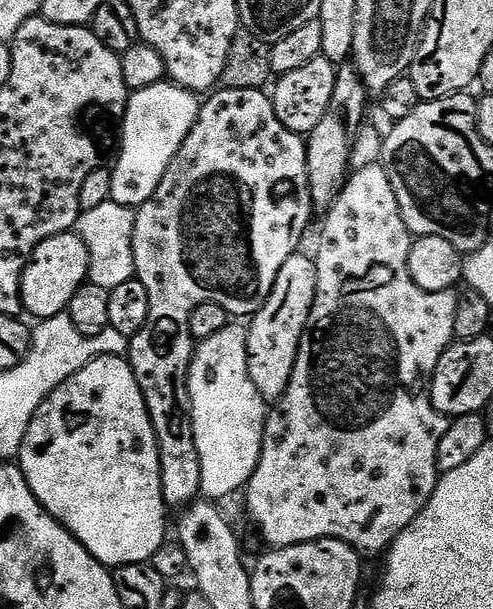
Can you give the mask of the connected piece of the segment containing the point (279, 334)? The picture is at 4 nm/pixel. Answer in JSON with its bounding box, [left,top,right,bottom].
[247,253,317,401]

